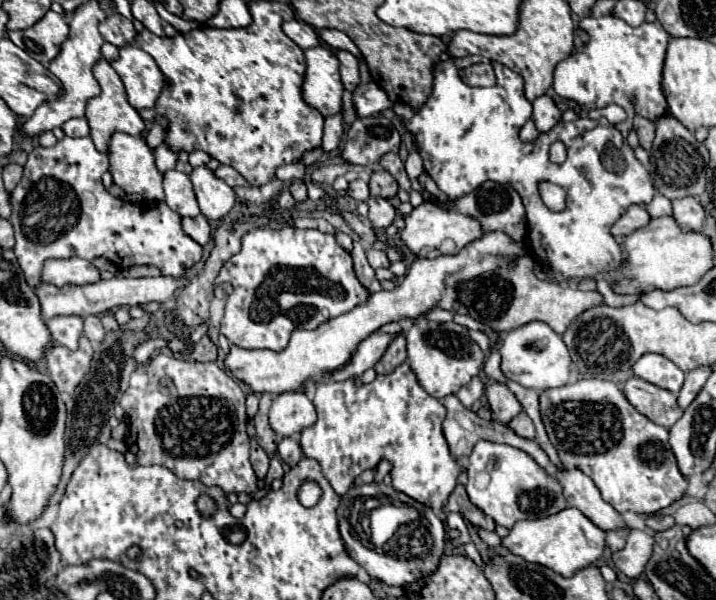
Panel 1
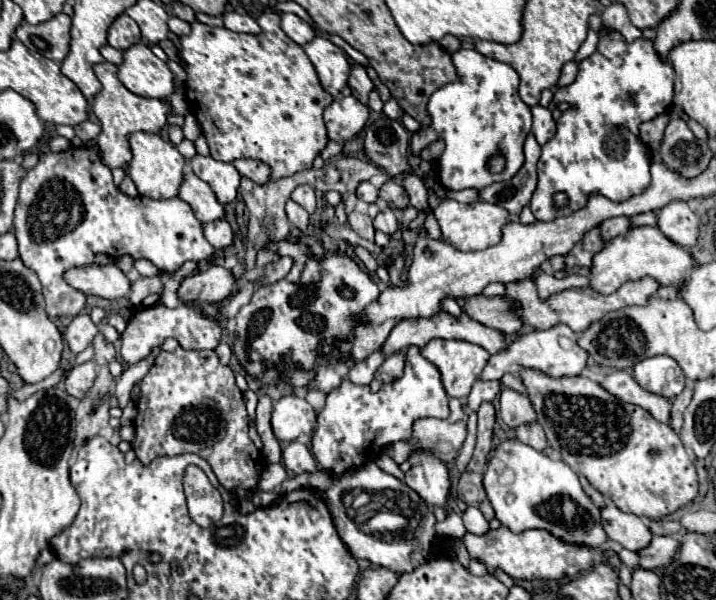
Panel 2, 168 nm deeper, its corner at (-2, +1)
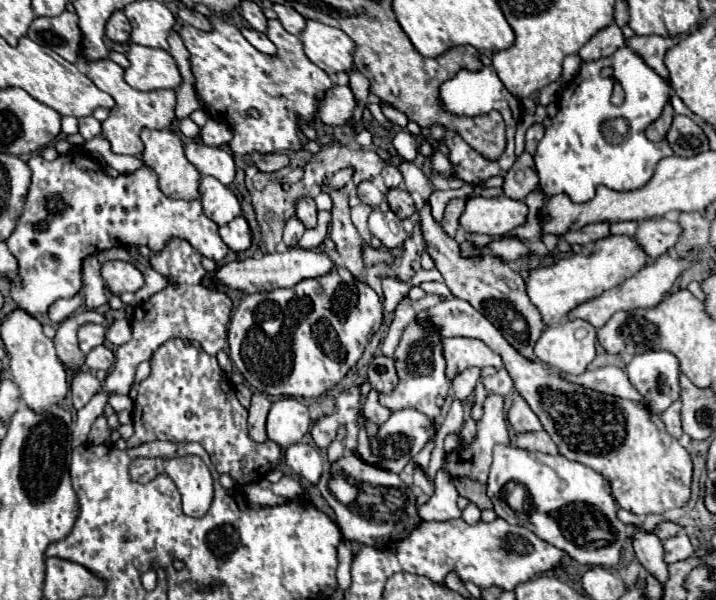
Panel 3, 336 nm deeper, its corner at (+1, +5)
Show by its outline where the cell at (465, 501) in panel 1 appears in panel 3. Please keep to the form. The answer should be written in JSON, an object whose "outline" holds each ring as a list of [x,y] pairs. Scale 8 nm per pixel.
{"outline":[[[455,478],[455,486],[457,486],[459,496],[473,502],[479,510],[493,508],[493,504],[491,504],[491,500],[487,496],[487,486],[485,484],[477,484],[477,482],[469,480],[469,478]]]}

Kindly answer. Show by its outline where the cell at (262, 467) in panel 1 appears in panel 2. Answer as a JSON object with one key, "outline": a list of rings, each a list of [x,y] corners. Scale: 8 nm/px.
{"outline":[[[248,389],[246,392],[243,393],[243,396],[244,396],[244,401],[245,401],[249,421],[254,423],[256,416],[255,410],[258,403],[258,395],[252,390]]]}

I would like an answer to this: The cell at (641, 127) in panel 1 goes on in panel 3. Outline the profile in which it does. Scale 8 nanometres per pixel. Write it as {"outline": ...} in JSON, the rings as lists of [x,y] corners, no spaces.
{"outline":[[[667,102],[667,106],[663,108],[663,114],[645,130],[645,134],[647,134],[647,138],[649,140],[653,140],[653,142],[659,142],[659,140],[663,140],[665,138],[665,134],[669,132],[669,128],[671,128],[671,122],[673,122],[673,116],[675,116],[675,112],[673,112],[673,106]]]}

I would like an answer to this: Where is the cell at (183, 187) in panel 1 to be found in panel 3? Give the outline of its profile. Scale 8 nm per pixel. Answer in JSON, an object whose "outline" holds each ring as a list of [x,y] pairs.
{"outline":[[[203,176],[201,180],[201,204],[205,216],[217,226],[229,224],[233,218],[241,216],[241,204],[229,186],[221,184],[213,176]]]}

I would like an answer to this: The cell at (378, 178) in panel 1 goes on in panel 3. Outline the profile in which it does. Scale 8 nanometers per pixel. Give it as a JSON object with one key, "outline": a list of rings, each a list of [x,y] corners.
{"outline":[[[393,188],[393,190],[387,192],[387,202],[389,202],[391,210],[393,210],[399,218],[403,218],[403,220],[405,220],[405,218],[411,218],[411,216],[417,212],[415,202],[413,202],[413,198],[409,196],[409,192],[399,190],[399,188]]]}

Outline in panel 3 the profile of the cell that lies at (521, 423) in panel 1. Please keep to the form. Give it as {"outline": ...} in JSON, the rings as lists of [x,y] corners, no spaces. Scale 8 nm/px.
{"outline":[[[545,430],[541,432],[525,432],[525,434],[517,434],[517,446],[523,450],[539,450],[545,454],[553,454],[557,456],[557,446],[555,442],[549,438],[549,434]]]}

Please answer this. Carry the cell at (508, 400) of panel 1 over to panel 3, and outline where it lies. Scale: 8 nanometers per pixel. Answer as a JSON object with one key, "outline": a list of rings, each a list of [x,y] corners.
{"outline":[[[519,396],[515,398],[513,406],[509,408],[509,424],[515,428],[515,432],[537,432],[543,430],[539,418],[535,416],[535,412],[529,408],[529,404]]]}

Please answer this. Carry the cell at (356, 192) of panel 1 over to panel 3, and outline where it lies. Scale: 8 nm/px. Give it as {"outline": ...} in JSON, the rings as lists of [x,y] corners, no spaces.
{"outline":[[[361,182],[357,188],[357,194],[359,194],[359,200],[363,204],[373,206],[373,208],[383,202],[383,192],[373,182]]]}

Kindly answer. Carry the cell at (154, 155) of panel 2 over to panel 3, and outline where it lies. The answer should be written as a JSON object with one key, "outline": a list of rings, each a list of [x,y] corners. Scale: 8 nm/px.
{"outline":[[[145,128],[141,132],[141,140],[145,144],[143,150],[143,162],[145,166],[153,168],[159,174],[159,184],[165,196],[169,198],[183,198],[183,200],[195,200],[199,198],[199,184],[201,184],[201,172],[185,158],[183,154],[183,142],[177,134],[171,130],[149,130]]]}

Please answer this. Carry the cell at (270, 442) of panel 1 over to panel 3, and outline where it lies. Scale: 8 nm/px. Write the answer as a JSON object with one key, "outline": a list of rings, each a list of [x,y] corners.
{"outline":[[[255,392],[253,398],[251,398],[249,418],[247,418],[247,424],[249,424],[249,438],[253,438],[255,442],[265,442],[265,440],[267,440],[265,420],[267,420],[269,408],[271,408],[271,400],[269,400],[265,394]]]}

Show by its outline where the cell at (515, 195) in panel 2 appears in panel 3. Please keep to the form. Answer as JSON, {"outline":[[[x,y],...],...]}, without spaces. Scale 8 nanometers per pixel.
{"outline":[[[523,152],[517,158],[517,162],[511,166],[511,170],[507,172],[503,192],[505,192],[505,196],[509,196],[513,200],[523,200],[537,186],[539,186],[539,176],[537,176],[533,158],[527,152]]]}

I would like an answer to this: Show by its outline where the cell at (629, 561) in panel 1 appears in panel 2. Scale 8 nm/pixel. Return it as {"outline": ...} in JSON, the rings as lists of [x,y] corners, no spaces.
{"outline":[[[652,536],[650,544],[638,550],[640,568],[654,570],[658,566],[668,564],[668,560],[672,560],[678,546],[680,546],[680,540],[676,536]]]}

